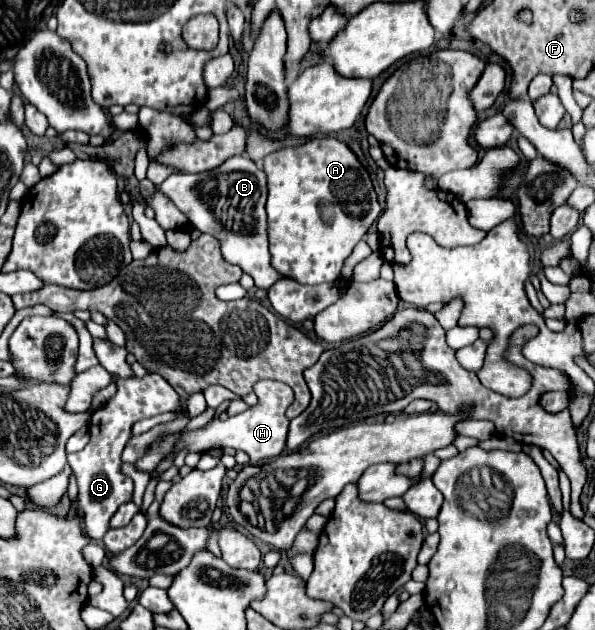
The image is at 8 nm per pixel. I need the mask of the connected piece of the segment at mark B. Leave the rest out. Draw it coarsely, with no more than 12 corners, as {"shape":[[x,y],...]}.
{"shape":[[246,156],[156,188],[268,290],[266,174]]}

